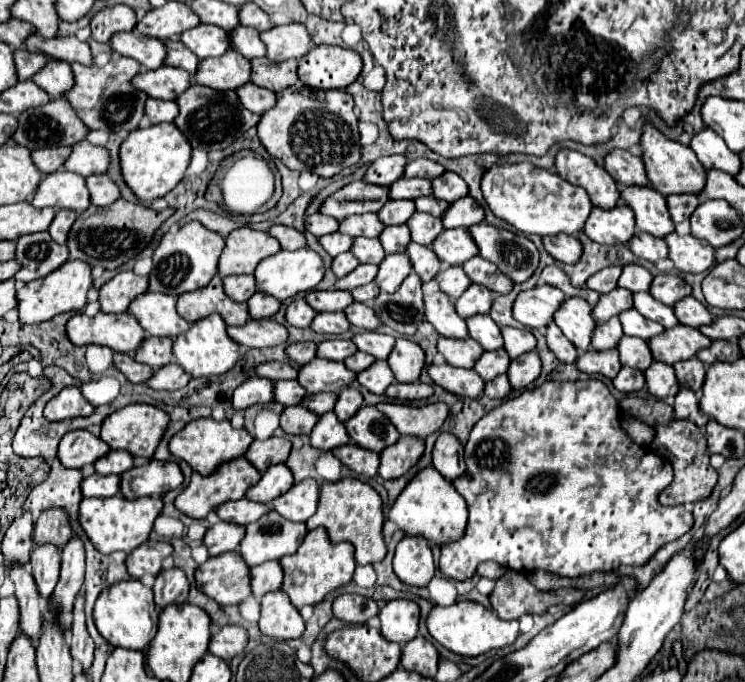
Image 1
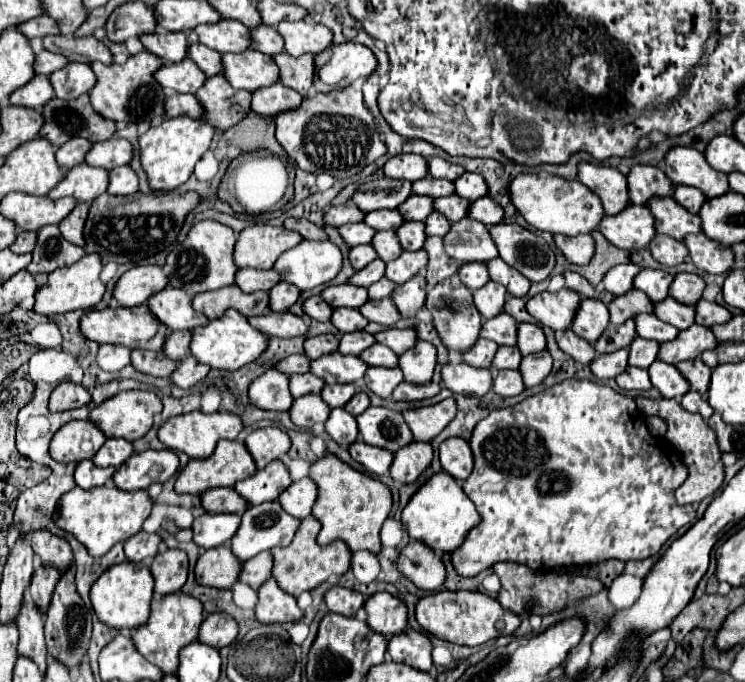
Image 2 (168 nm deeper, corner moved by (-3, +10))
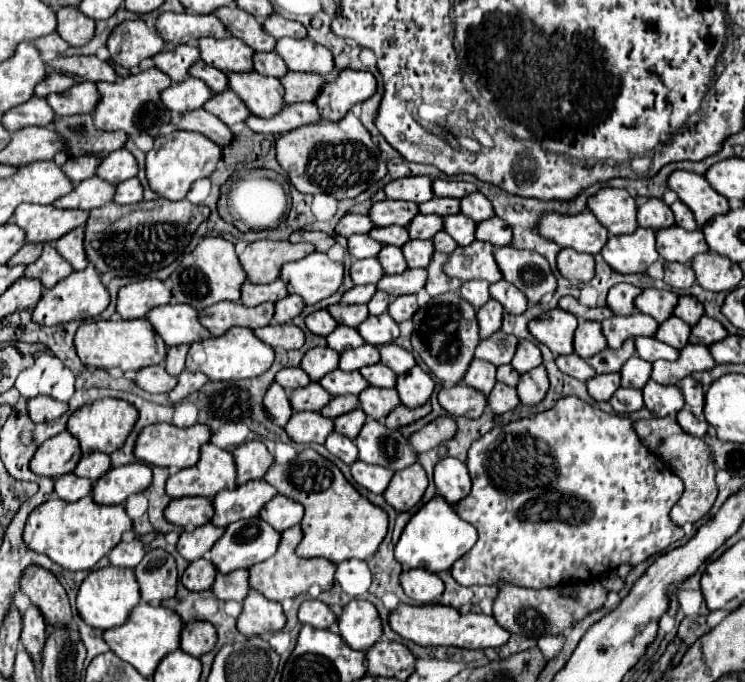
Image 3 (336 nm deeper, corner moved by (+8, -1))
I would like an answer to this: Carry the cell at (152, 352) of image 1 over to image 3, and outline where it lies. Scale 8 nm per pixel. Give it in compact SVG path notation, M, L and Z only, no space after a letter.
M179 344L179 346L169 348L167 360L165 360L165 370L167 370L171 376L179 376L179 374L183 372L187 350L189 350L189 344Z

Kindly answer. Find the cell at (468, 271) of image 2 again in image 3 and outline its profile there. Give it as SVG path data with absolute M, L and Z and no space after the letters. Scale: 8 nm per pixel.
M473 280L473 282L465 282L461 286L461 296L471 304L475 306L477 310L491 298L489 294L489 284L483 282L483 280Z

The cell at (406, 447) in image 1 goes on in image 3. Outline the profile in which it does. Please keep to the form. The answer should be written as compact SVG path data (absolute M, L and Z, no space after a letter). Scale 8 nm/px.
M413 464L405 468L405 472L395 472L389 488L385 490L385 500L397 512L409 512L425 494L427 490L427 474L421 464Z

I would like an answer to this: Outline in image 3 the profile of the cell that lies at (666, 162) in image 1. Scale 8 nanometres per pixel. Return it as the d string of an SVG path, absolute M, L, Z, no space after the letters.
M675 170L669 176L669 188L677 192L677 196L691 208L695 214L695 220L699 224L699 230L717 214L729 212L729 202L725 196L719 196L713 192L705 176L699 176L695 172Z

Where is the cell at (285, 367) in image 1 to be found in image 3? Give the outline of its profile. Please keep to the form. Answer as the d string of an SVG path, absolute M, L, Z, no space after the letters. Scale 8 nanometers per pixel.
M283 368L283 370L277 374L275 382L281 384L287 392L291 392L291 390L295 390L295 388L307 386L311 380L309 380L309 376L307 376L301 368Z

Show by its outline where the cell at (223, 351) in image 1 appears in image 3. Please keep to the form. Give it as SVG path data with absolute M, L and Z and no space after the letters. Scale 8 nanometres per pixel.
M231 328L221 338L207 338L195 342L187 354L187 370L203 372L209 380L247 380L265 374L275 360L271 346L261 342L249 328Z

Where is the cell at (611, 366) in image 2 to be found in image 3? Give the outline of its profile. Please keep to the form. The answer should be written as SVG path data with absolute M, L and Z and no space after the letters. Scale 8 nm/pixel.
M597 374L595 378L587 380L589 394L599 402L607 402L619 388L619 380L621 380L619 374Z

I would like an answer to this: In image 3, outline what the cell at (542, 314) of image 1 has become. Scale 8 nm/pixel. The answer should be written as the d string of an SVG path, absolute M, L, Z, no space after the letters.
M561 308L543 314L537 320L529 322L529 332L545 344L553 354L571 354L573 352L573 334L577 328L577 318Z

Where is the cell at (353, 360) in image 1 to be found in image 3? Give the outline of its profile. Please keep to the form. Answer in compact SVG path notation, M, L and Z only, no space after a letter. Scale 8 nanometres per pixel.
M375 364L375 366L365 366L359 370L365 380L371 384L371 386L381 386L381 388L395 388L395 382L397 382L397 374L387 368L385 364Z

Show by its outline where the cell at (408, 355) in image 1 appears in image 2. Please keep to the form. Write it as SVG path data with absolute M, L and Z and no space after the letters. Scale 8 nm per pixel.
M416 341L416 349L408 349L408 353L400 355L398 357L398 367L404 371L404 379L408 383L428 383L432 379L432 373L434 373L434 367L436 367L436 347L428 341Z

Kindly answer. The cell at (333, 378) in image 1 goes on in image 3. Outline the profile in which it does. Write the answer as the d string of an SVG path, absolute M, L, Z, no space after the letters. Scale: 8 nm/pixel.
M329 372L323 380L319 380L319 384L331 394L331 396L339 396L339 394L355 394L359 396L365 388L369 388L369 382L359 374L359 372Z

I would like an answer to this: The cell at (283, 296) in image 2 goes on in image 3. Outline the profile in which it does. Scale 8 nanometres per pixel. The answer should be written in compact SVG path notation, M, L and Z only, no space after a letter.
M289 294L287 298L279 300L275 304L275 316L273 320L279 322L279 324L285 324L285 322L291 322L295 316L299 316L305 308L305 302L301 300L301 296L297 294Z

